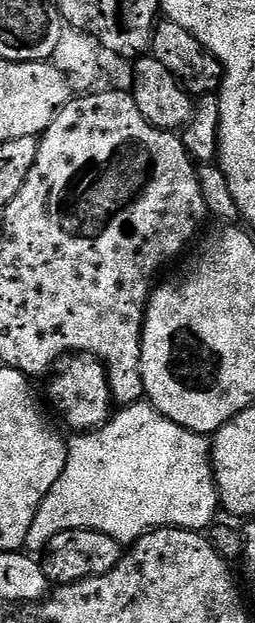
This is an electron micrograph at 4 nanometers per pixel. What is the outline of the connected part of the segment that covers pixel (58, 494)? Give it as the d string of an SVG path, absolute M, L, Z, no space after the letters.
M142 401L130 407L121 407L109 422L97 430L77 433L72 437L74 439L70 438L67 443L67 465L59 481L55 481L51 493L47 493L39 505L35 521L31 521L31 529L27 533L30 552L44 552L55 533L71 529L107 533L107 537L115 537L121 544L129 545L143 538L147 532L158 531L161 527L204 532L214 526L219 500L213 476L211 443L206 436L188 431L166 415L160 415L152 403Z

